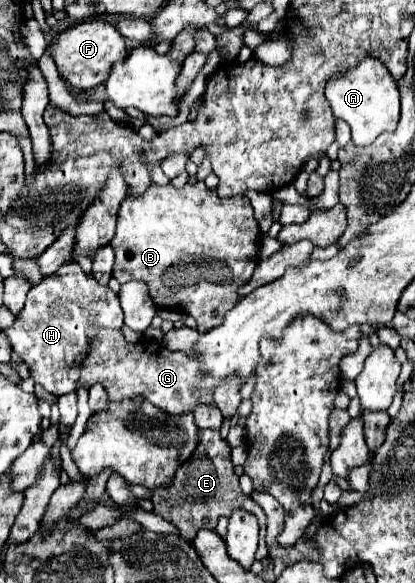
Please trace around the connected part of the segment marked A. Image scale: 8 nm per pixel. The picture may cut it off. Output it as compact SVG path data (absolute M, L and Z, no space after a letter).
M367 56L345 74L329 78L324 93L331 104L335 118L341 118L351 126L351 136L357 146L367 146L381 132L393 132L397 126L399 120L397 82L391 78L389 70L377 58Z

